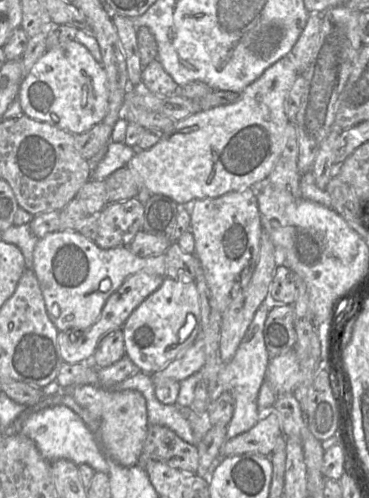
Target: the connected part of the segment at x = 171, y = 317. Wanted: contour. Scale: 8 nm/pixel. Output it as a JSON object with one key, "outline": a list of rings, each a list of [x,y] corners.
{"outline":[[[165,276],[157,290],[150,294],[128,317],[122,327],[124,333],[125,353],[137,366],[139,371],[153,374],[163,369],[169,362],[176,359],[181,351],[178,344],[179,329],[184,325],[187,315],[195,317],[196,325],[190,335],[193,334],[198,324],[201,324],[199,293],[194,280],[177,280]]]}

